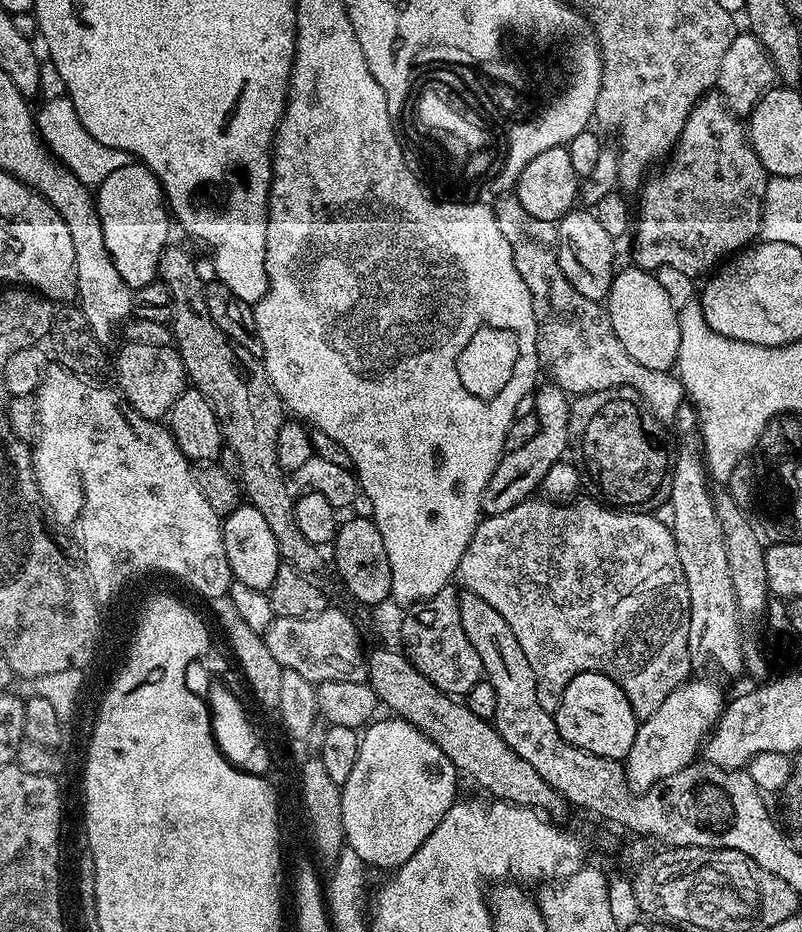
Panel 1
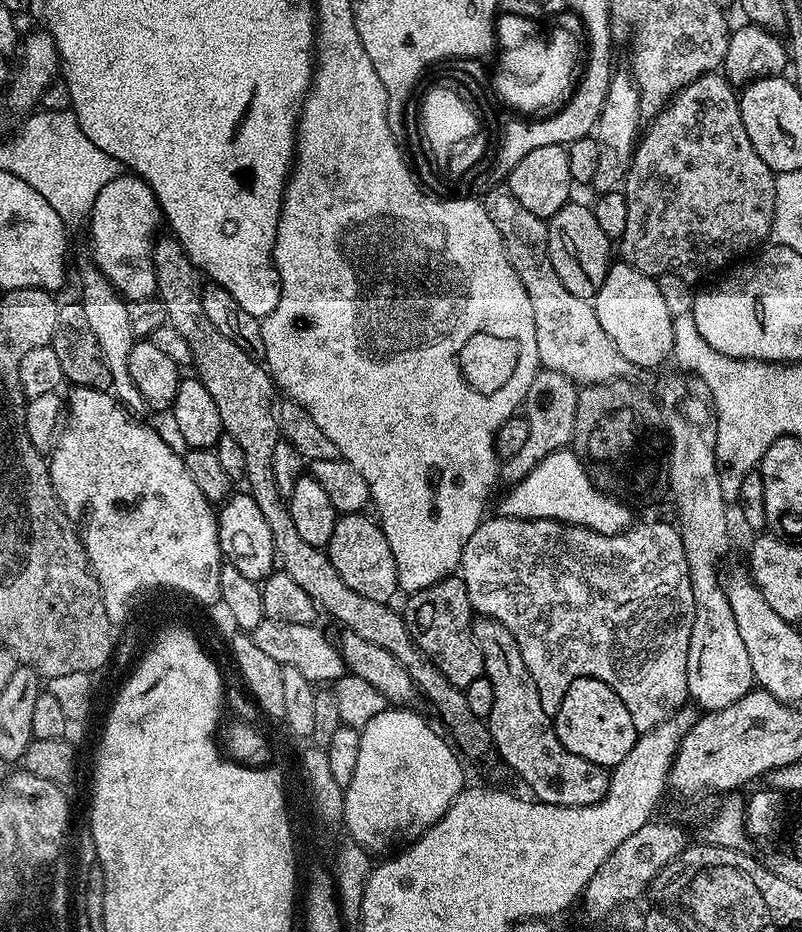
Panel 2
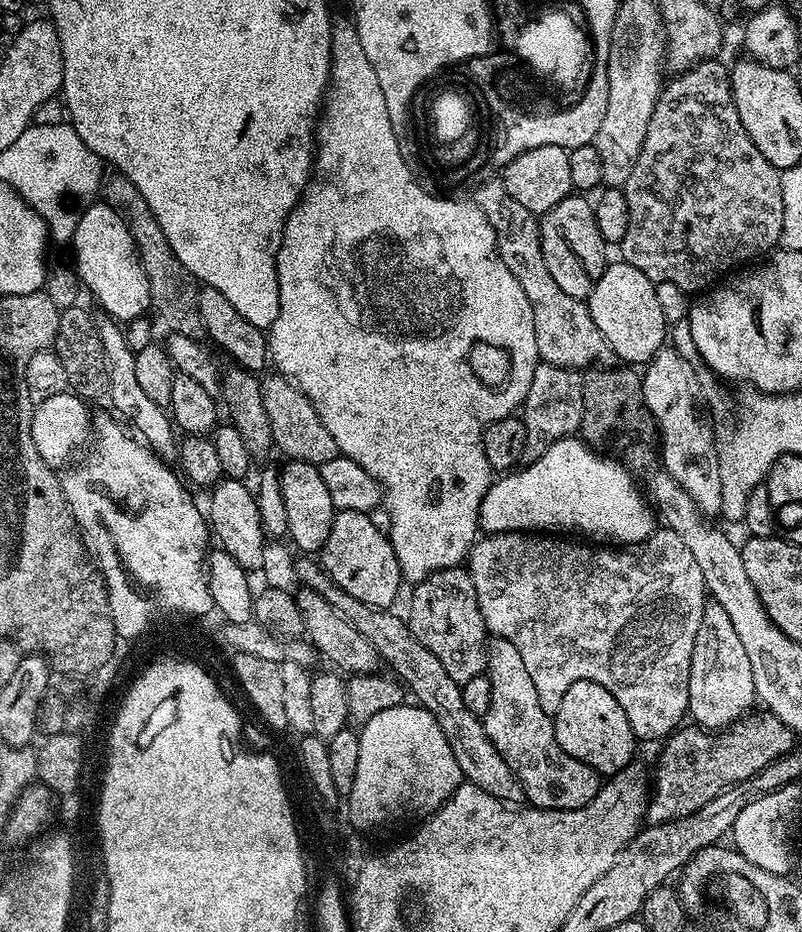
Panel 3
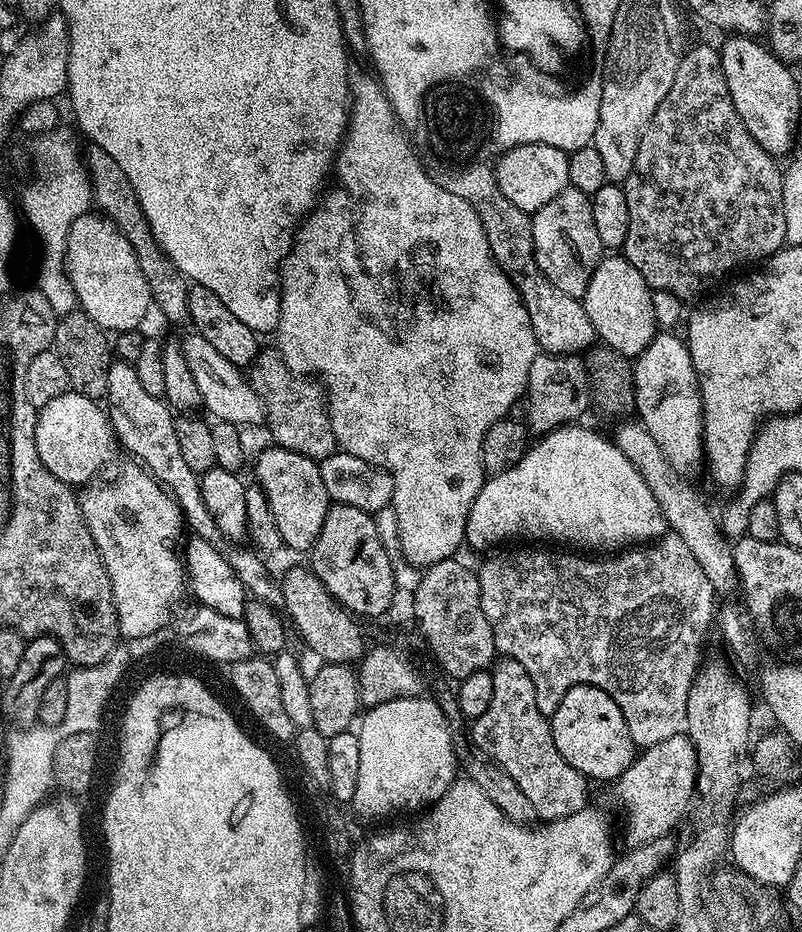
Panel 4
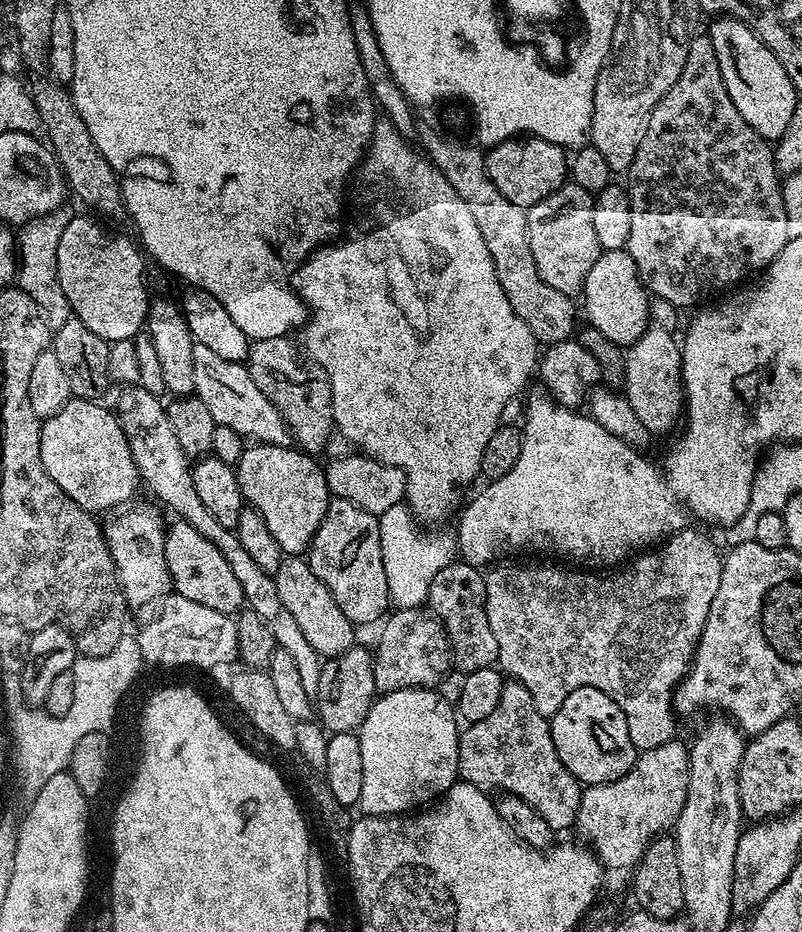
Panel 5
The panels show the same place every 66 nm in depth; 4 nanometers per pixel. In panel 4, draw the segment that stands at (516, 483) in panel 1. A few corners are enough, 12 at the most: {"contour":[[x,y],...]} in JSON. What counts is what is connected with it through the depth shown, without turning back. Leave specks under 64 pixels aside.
{"contour":[[579,355],[530,362],[526,423],[543,434],[579,421],[592,383]]}

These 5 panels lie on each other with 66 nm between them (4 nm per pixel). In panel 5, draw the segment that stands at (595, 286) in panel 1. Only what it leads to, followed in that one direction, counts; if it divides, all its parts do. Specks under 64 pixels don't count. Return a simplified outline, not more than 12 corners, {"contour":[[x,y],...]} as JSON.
{"contour":[[565,182],[527,209],[546,286],[571,297],[602,251],[593,193]]}

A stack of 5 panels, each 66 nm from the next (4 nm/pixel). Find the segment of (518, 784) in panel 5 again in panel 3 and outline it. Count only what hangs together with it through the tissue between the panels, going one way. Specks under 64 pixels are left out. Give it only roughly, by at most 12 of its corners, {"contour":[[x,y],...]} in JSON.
{"contour":[[489,639],[484,729],[534,808],[590,803],[601,773],[558,746],[522,654]]}

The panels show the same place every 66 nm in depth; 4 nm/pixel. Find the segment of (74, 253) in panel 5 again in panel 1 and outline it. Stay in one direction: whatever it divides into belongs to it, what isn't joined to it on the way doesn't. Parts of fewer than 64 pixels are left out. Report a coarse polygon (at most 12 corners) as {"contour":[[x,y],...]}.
{"contour":[[142,162],[94,199],[106,248],[133,290],[155,283],[174,229]]}

